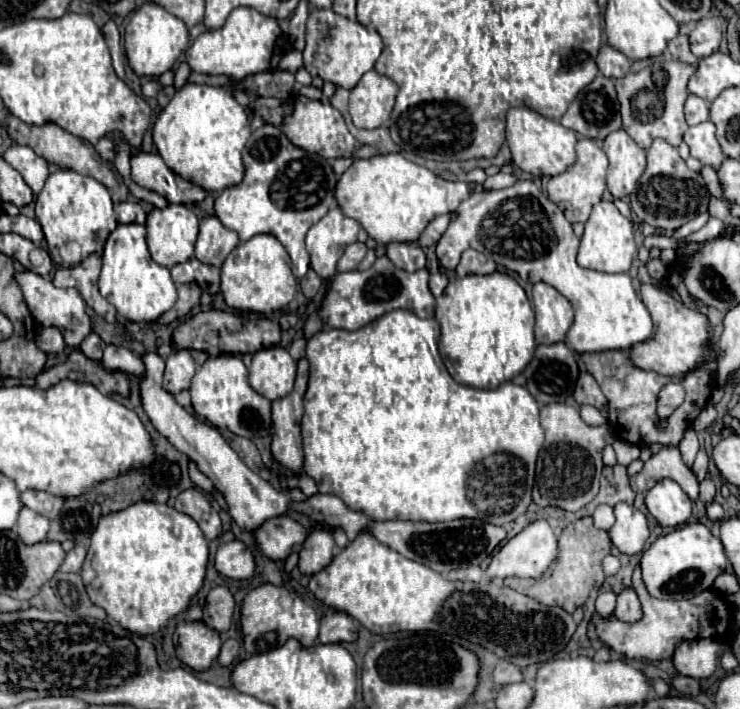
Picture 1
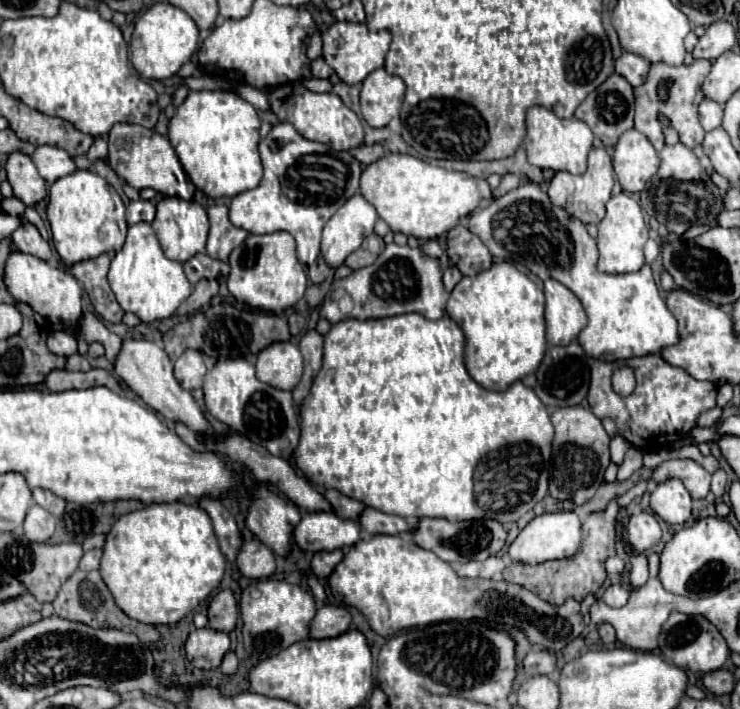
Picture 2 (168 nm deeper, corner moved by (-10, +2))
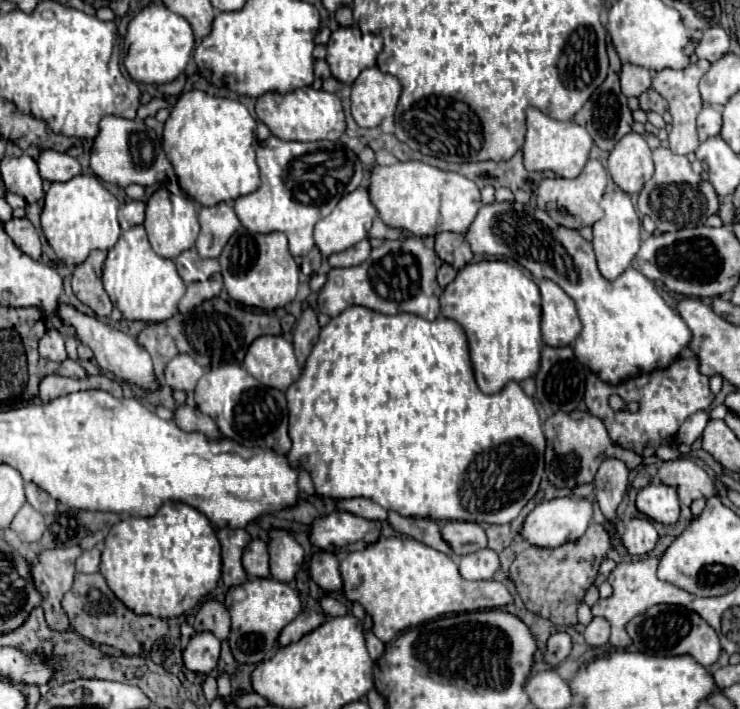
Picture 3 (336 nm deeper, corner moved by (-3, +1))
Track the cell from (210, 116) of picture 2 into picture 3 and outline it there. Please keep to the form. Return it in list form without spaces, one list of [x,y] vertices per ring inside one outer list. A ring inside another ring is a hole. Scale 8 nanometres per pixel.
[[[202,90],[184,92],[174,104],[170,118],[164,124],[162,148],[176,164],[180,188],[202,206],[216,206],[218,202],[232,202],[260,186],[254,140],[256,120],[244,104],[230,98],[210,96]]]

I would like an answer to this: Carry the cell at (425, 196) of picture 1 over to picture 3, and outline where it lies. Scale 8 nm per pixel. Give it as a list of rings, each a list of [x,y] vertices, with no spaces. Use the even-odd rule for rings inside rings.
[[[418,160],[396,162],[392,166],[374,166],[368,194],[378,210],[378,218],[386,226],[402,228],[416,238],[436,236],[442,231],[466,234],[480,210],[480,190],[472,180]]]

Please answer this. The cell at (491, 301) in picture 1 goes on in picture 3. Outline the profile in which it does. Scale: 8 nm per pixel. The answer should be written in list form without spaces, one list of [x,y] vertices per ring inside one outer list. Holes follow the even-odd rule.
[[[504,260],[464,266],[440,296],[444,318],[458,322],[468,338],[474,378],[484,394],[500,392],[506,382],[526,380],[540,366],[540,290],[532,278]]]

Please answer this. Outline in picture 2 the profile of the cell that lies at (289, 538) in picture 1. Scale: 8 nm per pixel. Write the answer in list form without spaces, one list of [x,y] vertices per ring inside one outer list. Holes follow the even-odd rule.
[[[333,511],[305,513],[295,527],[295,541],[303,551],[333,551],[347,549],[357,543],[361,525],[355,519],[341,519]]]

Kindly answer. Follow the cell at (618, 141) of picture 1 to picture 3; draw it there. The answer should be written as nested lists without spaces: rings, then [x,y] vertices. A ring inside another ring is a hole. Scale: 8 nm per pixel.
[[[630,132],[614,146],[614,150],[608,156],[606,168],[612,180],[624,192],[640,192],[644,182],[648,182],[654,174],[652,150],[640,134]]]

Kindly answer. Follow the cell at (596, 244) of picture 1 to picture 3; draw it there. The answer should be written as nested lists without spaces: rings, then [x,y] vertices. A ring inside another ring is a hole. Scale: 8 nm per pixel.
[[[622,190],[606,192],[600,202],[604,216],[594,224],[594,254],[598,260],[598,270],[606,280],[616,280],[634,260],[638,248],[640,248],[640,218],[630,202],[630,196]]]

